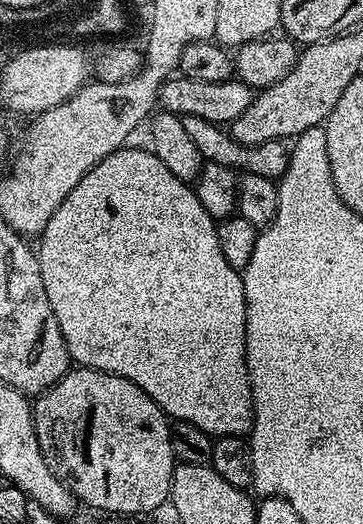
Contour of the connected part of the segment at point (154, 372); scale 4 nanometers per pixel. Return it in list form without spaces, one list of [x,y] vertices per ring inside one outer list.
[[[130,149],[112,152],[100,160],[100,164],[93,166],[84,180],[68,192],[64,204],[56,208],[52,220],[48,220],[36,242],[40,272],[44,276],[44,292],[48,292],[48,304],[60,324],[66,351],[79,367],[102,370],[105,374],[115,374],[136,384],[171,419],[196,424],[196,428],[204,428],[204,432],[214,438],[249,435],[250,427],[254,425],[254,397],[246,367],[246,297],[242,275],[232,268],[232,264],[228,264],[228,260],[224,260],[220,240],[216,240],[218,228],[215,219],[204,212],[204,204],[200,204],[197,193],[187,183],[172,176],[172,172],[160,164],[153,150]]]

